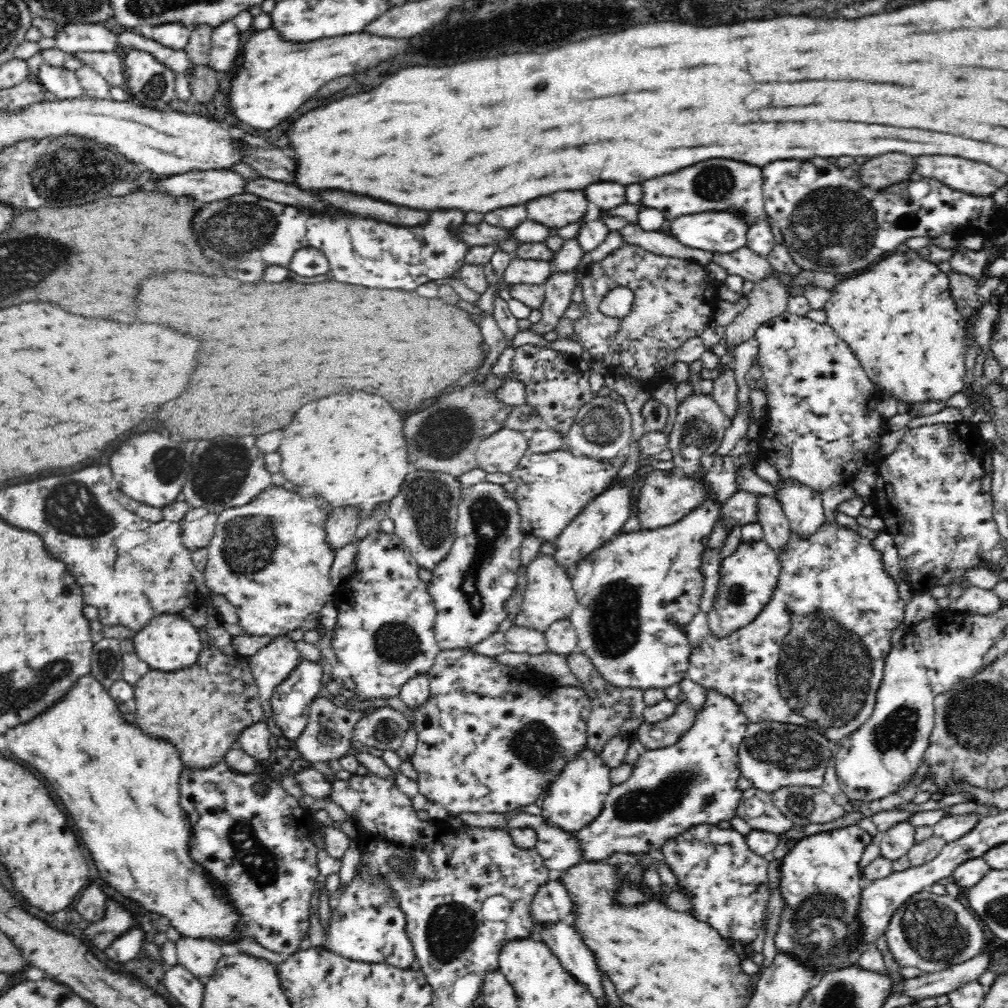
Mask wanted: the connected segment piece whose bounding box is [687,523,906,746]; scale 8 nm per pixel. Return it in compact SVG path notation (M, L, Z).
M824 523L818 532L807 539L796 537L796 533L793 533L787 544L787 549L780 553L779 557L781 562L779 581L767 607L760 612L760 616L752 624L748 624L748 627L734 632L732 636L728 636L724 640L717 640L712 634L709 634L698 648L691 650L687 678L702 685L704 689L714 689L720 695L732 698L740 705L749 722L769 720L810 727L818 730L818 733L830 740L833 746L838 746L847 736L860 728L873 713L877 691L884 678L885 661L892 646L892 636L894 636L896 628L904 624L906 601L900 599L896 584L884 572L882 554L870 545L870 539L860 537L855 530L844 529L838 524Z

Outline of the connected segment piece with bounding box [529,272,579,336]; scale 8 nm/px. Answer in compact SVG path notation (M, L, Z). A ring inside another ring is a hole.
M553 272L550 280L543 284L545 299L541 311L542 317L536 323L532 323L529 330L541 336L552 332L558 320L564 316L567 306L572 302L572 292L579 283L576 272L561 274Z

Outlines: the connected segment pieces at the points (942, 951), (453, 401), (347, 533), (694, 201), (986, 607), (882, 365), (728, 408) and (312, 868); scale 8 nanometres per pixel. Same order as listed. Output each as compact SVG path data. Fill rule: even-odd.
M928 890L911 897L894 913L885 930L885 938L887 938L888 946L894 953L900 967L910 966L918 968L922 972L944 970L946 967L954 966L954 964L966 962L980 954L980 948L984 946L985 942L981 923L965 902L946 894L938 896Z
M491 374L483 385L470 384L464 390L452 390L448 394L442 394L430 408L408 416L404 422L404 436L408 440L409 462L415 465L416 470L457 477L475 469L476 449L480 441L498 432L512 410L512 407L492 397L490 392L510 379L511 374L505 380Z
M352 506L332 508L326 520L326 543L333 551L349 545L358 528L358 513Z
M714 158L690 168L682 168L674 174L666 174L654 180L646 180L642 184L644 198L641 203L645 208L655 208L662 213L666 220L678 216L695 215L702 212L736 212L748 228L753 227L765 216L762 170L758 166L750 166L736 160Z
M972 585L963 590L962 596L951 602L951 611L970 613L973 616L992 616L1002 605L1003 602L994 591Z
M914 249L908 253L896 253L878 262L878 264L872 264L870 270L866 270L864 274L858 274L856 278L845 279L844 282L838 282L834 288L832 288L830 300L823 306L826 314L827 323L835 330L835 333L852 349L852 352L856 355L856 358L860 361L862 368L868 374L868 378L872 381L872 384L876 386L877 390L882 392L888 392L888 394L894 398L896 402L902 402L903 404L911 403L915 408L918 404L926 404L925 402L932 401L947 401L952 398L957 392L968 391L969 387L966 387L966 366L964 365L964 358L966 358L966 344L964 333L964 321L965 317L959 311L956 306L952 295L948 290L948 278L947 274L940 272L934 263L923 260Z
M722 364L718 366L718 376L713 380L713 390L711 395L713 399L720 404L722 413L728 418L728 421L734 419L739 408L736 401L737 389L742 386L735 378L735 372L730 365Z
M223 761L207 769L184 769L180 777L180 806L187 812L192 825L189 846L192 858L208 870L217 882L221 882L231 898L233 906L239 912L241 936L254 938L260 946L279 952L284 956L298 950L302 936L308 932L308 914L312 894L316 891L318 878L318 860L316 846L306 834L308 840L298 842L298 832L306 816L298 805L298 799L288 795L278 781L272 781L264 774L236 773L228 769ZM256 782L267 784L267 793L262 796L254 791Z

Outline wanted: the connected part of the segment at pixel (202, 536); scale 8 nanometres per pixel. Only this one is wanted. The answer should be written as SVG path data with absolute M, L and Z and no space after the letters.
M191 508L179 522L184 546L191 551L206 548L214 536L217 516L200 508Z

